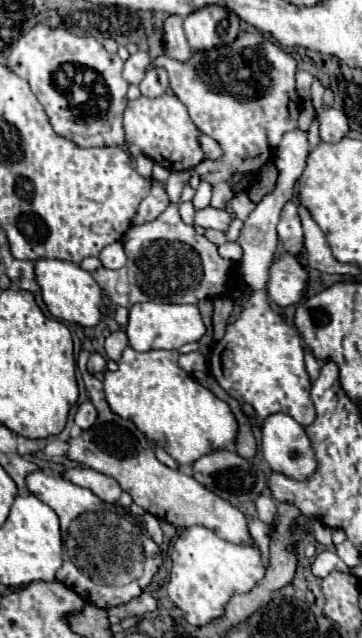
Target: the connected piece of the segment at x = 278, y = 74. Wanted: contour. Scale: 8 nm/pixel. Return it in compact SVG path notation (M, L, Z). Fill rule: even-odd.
M241 31L229 45L193 51L187 61L177 61L167 55L151 59L147 51L137 51L125 61L123 79L139 85L149 67L163 67L167 71L171 89L189 109L191 121L201 133L219 143L223 155L215 161L201 161L195 173L213 187L211 207L223 209L233 199L233 187L237 187L243 177L257 177L273 159L283 133L297 127L301 111L295 87L297 61L265 39L263 33Z

